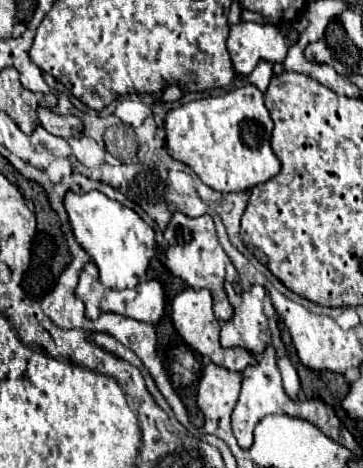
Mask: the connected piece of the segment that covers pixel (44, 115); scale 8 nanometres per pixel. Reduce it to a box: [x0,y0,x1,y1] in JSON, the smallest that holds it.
[38,107,82,139]

